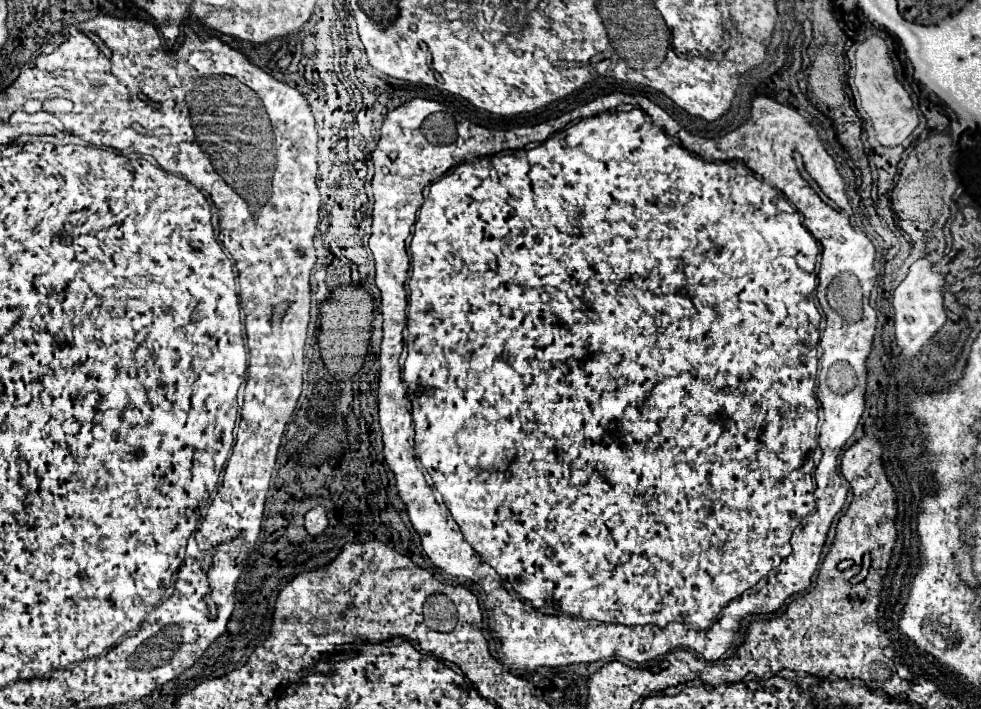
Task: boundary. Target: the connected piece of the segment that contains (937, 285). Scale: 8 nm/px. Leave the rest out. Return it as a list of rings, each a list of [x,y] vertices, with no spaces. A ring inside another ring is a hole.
[[[920,258],[910,266],[908,276],[896,288],[894,298],[892,298],[894,312],[896,312],[896,340],[906,360],[918,354],[920,348],[926,344],[926,340],[932,338],[944,326],[946,322],[944,286],[946,286],[944,276],[936,272],[932,264],[926,262],[926,258]]]

